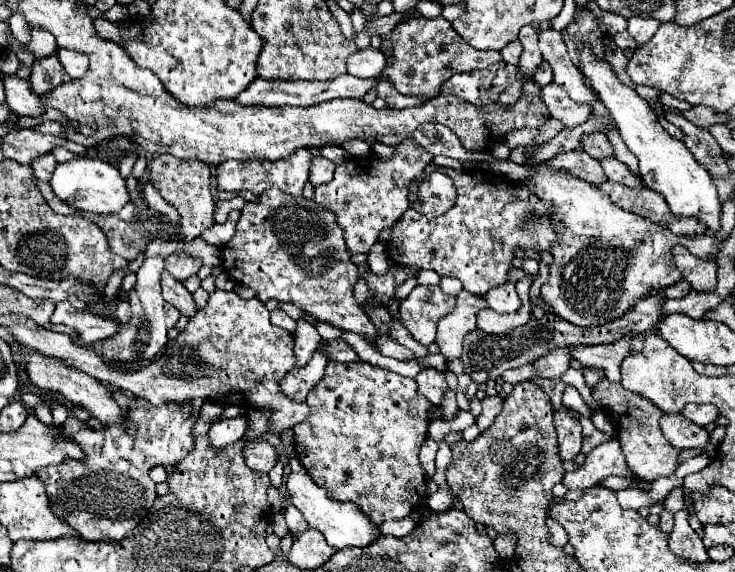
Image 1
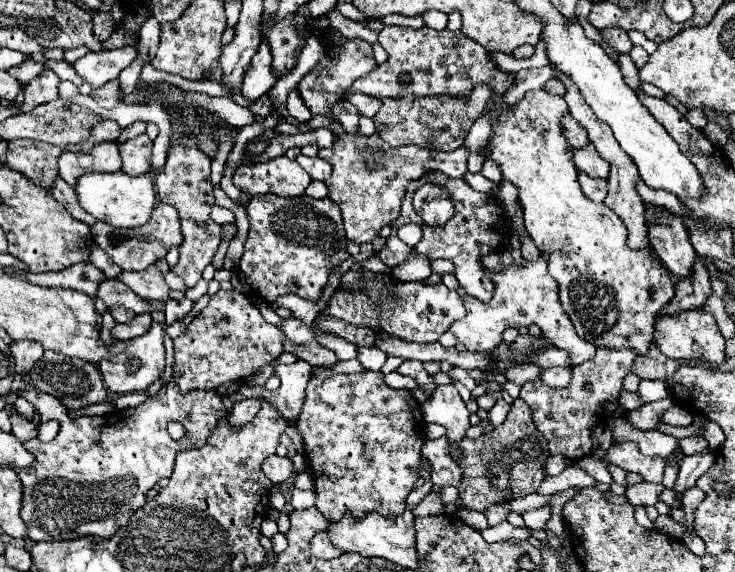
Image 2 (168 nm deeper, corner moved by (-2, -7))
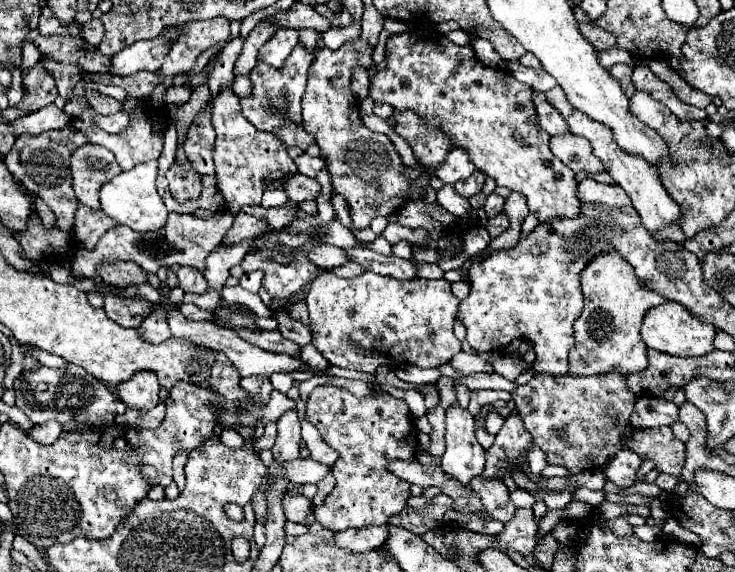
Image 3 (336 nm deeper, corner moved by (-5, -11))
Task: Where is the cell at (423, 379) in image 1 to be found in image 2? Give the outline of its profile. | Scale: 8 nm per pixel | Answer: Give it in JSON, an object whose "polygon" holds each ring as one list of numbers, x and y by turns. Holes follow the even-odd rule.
{"polygon":[[439,385,421,409,427,423,439,423,447,429,447,439,451,443,449,455,457,459,459,451,455,443,465,437,465,429,469,427,469,411,457,389,453,385]]}

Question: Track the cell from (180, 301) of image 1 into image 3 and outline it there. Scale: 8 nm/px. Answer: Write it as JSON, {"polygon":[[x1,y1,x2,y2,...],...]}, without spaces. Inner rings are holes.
{"polygon":[[100,263,96,267,96,273,106,283,118,285,118,287,146,283,146,271,140,271,136,263]]}

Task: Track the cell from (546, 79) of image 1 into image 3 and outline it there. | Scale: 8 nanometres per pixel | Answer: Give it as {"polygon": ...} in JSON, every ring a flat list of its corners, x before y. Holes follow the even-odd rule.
{"polygon":[[560,87,550,89,550,91,546,93,546,97,548,97,548,103,550,103,554,109,558,109,558,113,566,119,570,131,572,131,574,135,586,137,586,139,590,141,594,155,604,163,604,169,612,175,614,183,620,185,620,187,628,193,628,197,632,199,634,209,638,211,638,215,640,215,640,219,642,219,642,225,644,225,652,235,654,235,656,231,664,229,666,225,672,225,672,223,678,223,678,221,680,221,680,207,678,207,678,203,672,201,672,197,664,191,664,187,660,185,658,173,652,171,652,165,650,165,646,159,640,159,638,155,628,155,626,151,620,151,620,147,616,147,616,141,614,141,612,131,608,131,608,127,604,127,602,123,596,123,594,119,588,119,588,115,584,115,582,111,576,111,576,109,568,103,568,99,566,99,566,95,564,95,564,91,562,91]]}

